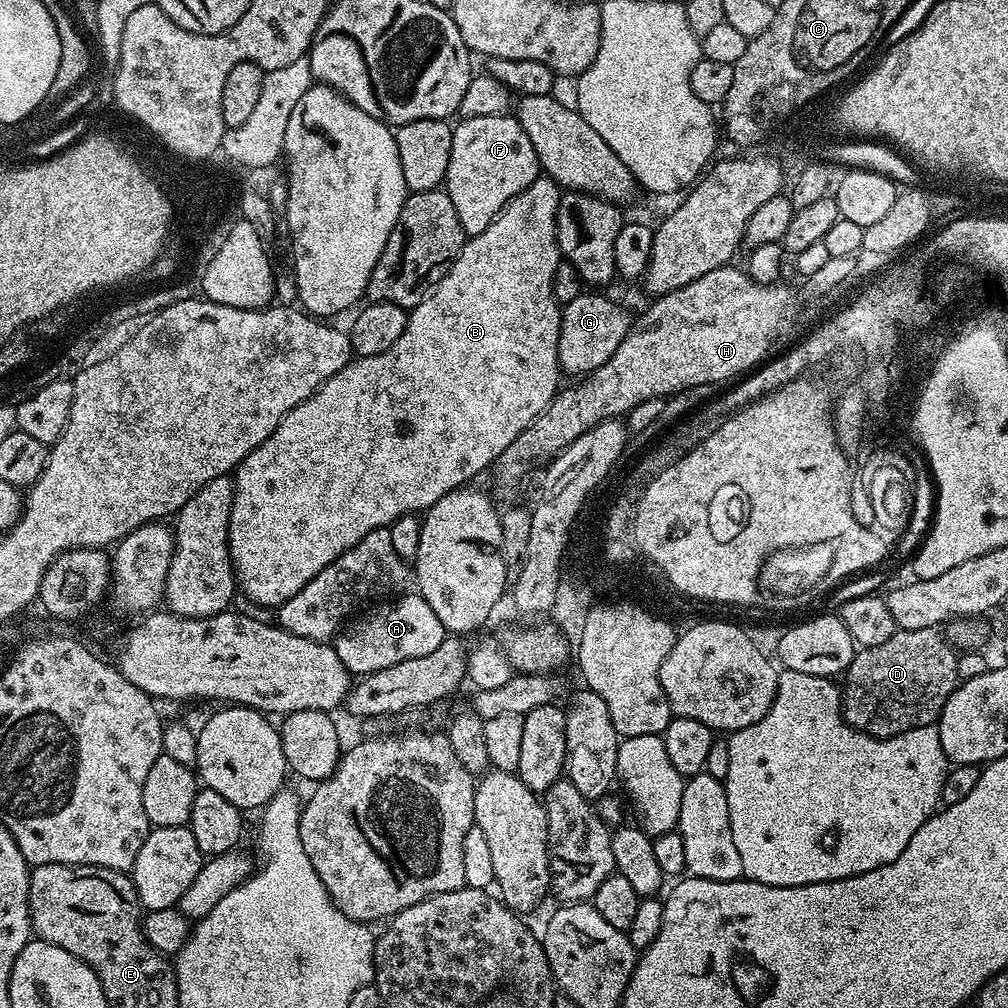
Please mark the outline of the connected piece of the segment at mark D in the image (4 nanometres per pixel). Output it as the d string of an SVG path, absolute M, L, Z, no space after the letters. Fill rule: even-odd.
M902 628L887 642L882 642L882 646L860 648L842 676L842 707L845 720L859 732L864 732L867 736L877 736L880 740L906 734L906 730L933 727L939 721L942 706L946 706L946 698L950 698L962 676L956 656L957 649L948 643L947 635L940 628Z

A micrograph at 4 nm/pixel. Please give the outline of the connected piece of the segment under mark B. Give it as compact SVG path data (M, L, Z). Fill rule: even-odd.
M540 174L524 192L519 192L508 205L501 210L482 230L482 234L469 236L465 239L458 258L453 260L450 270L425 296L424 301L408 312L406 330L390 350L382 350L382 354L373 356L356 356L346 367L334 374L310 398L306 398L290 414L278 422L274 434L262 442L234 470L234 506L230 510L230 526L228 527L228 553L232 559L232 570L236 574L236 583L241 593L245 592L256 604L275 610L285 604L318 570L326 570L334 558L338 558L346 550L350 550L370 530L388 528L395 520L403 516L423 514L427 512L438 498L458 487L467 485L479 472L495 465L504 453L522 434L541 416L546 406L556 396L561 387L562 373L558 362L558 336L560 334L560 318L562 305L554 298L554 270L562 262L558 238L556 237L556 215L562 188L548 175Z

